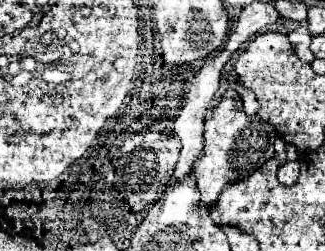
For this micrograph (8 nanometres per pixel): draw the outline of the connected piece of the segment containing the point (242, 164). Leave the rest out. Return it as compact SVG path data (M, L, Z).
M227 91L221 97L219 105L213 109L213 115L205 121L203 155L193 165L197 189L201 193L201 207L211 209L225 185L245 179L247 175L255 173L267 159L271 159L275 139L277 139L275 129L269 127L269 123L261 121L259 117L247 115L241 107L239 95L235 91Z

